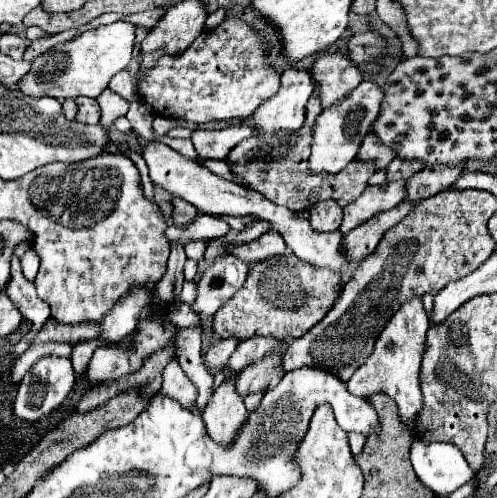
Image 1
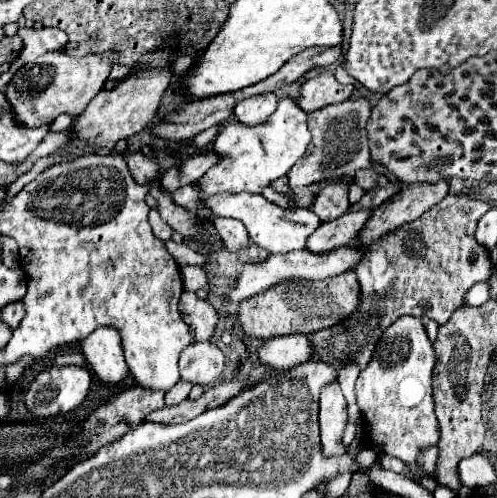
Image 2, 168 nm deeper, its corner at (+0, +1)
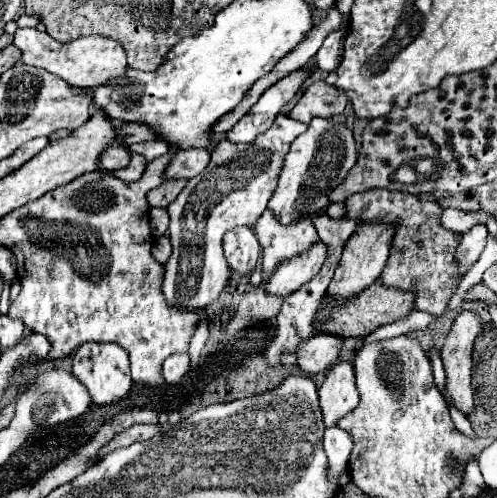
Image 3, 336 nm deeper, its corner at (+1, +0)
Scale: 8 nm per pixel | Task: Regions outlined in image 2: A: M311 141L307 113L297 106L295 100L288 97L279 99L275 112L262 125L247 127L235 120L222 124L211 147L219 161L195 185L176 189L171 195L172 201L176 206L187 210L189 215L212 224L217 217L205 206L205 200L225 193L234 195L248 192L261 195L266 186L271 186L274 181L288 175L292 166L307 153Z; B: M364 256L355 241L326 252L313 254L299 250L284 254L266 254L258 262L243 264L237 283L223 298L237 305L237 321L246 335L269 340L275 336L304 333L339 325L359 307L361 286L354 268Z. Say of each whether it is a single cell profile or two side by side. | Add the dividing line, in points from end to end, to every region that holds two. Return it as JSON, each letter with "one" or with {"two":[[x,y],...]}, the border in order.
{"A":"one","B":{"two":[[353,269],[350,268],[326,279],[281,281],[263,291],[242,299],[237,305]]}}

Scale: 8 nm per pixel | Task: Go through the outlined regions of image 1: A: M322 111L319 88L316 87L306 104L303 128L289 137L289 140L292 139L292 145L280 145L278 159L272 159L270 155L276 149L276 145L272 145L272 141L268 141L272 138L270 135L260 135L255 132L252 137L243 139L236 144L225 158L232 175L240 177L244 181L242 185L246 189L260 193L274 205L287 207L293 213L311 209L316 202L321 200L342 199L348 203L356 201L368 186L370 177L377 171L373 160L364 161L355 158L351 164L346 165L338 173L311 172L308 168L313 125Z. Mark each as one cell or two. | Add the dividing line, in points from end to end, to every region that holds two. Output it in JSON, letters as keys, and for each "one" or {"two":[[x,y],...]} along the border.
{"A":"one"}

